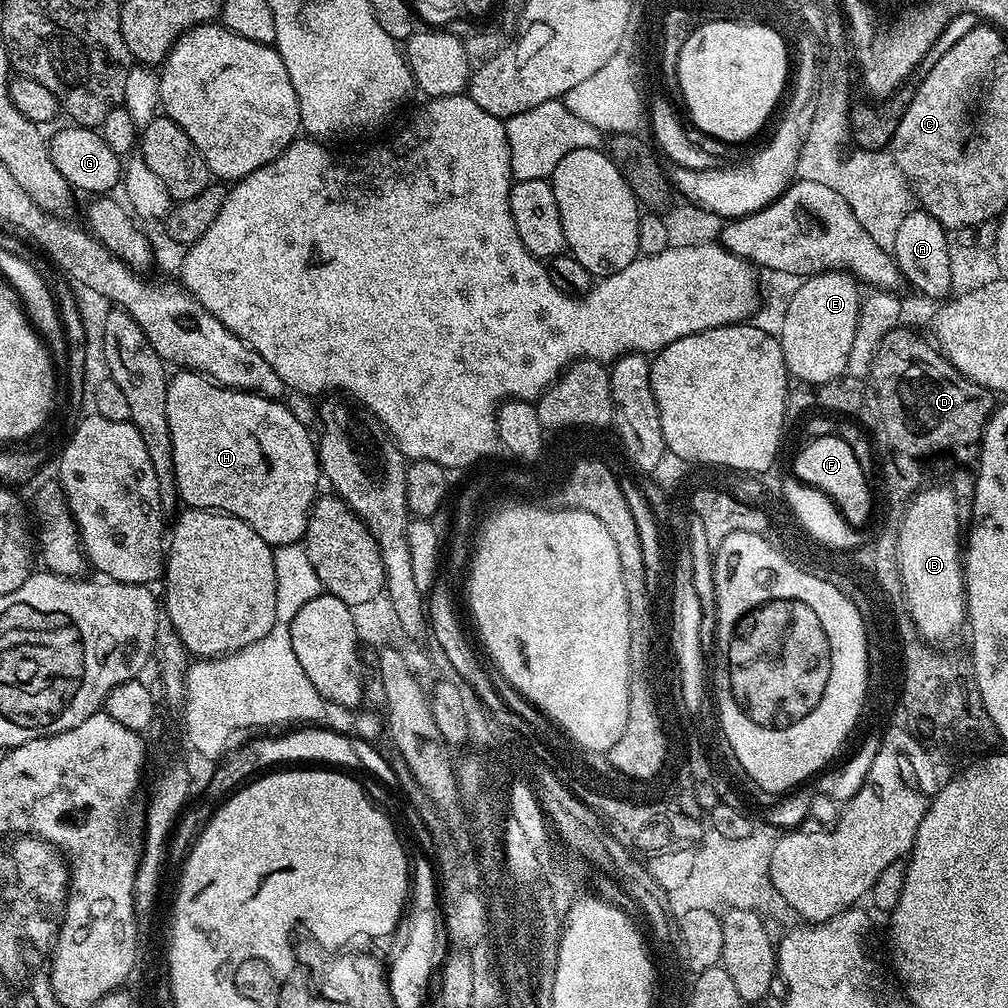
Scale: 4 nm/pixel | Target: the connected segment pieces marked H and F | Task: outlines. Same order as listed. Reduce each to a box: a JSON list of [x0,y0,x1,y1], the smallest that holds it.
[[166,370,322,546],[791,434,874,529]]

